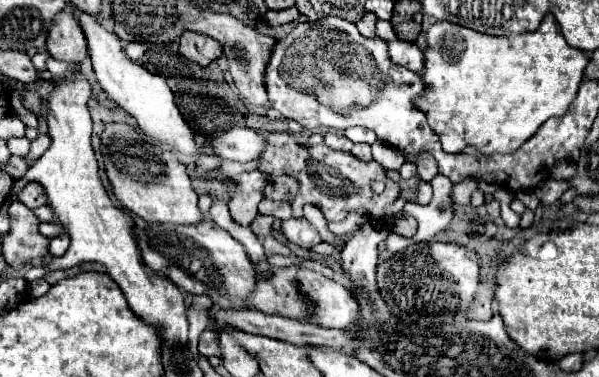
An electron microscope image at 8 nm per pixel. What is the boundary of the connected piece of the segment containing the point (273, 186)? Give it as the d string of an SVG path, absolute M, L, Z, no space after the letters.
M288 175L270 179L270 183L264 189L264 195L268 199L276 199L276 201L290 201L296 197L296 193L298 193L298 181Z

